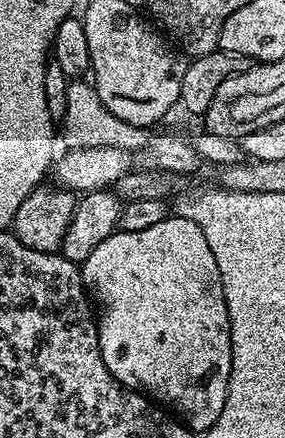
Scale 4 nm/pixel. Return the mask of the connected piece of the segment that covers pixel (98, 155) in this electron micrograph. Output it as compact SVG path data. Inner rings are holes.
M153 134L146 140L144 147L133 154L128 149L113 147L95 147L69 149L54 162L54 180L62 187L73 193L93 192L97 189L106 189L114 186L119 178L132 172L134 167L160 171L176 175L197 173L201 168L206 168L207 162L195 151L195 147L188 140L181 137ZM135 159L137 163L135 163ZM135 163L135 164L134 164Z

